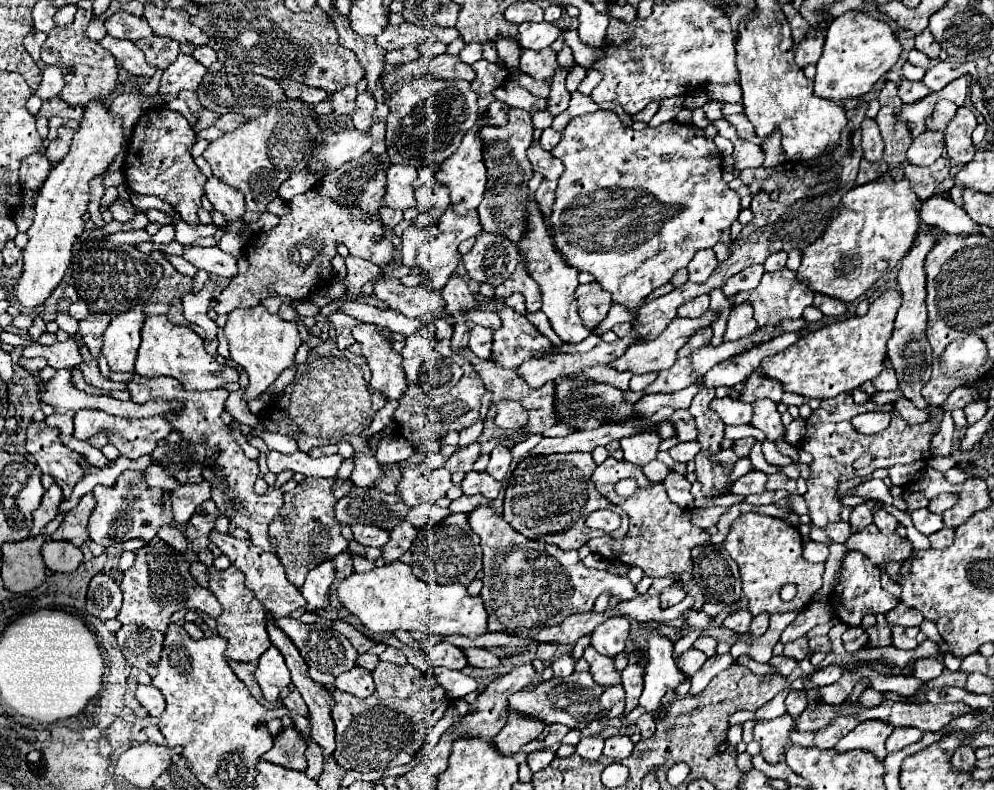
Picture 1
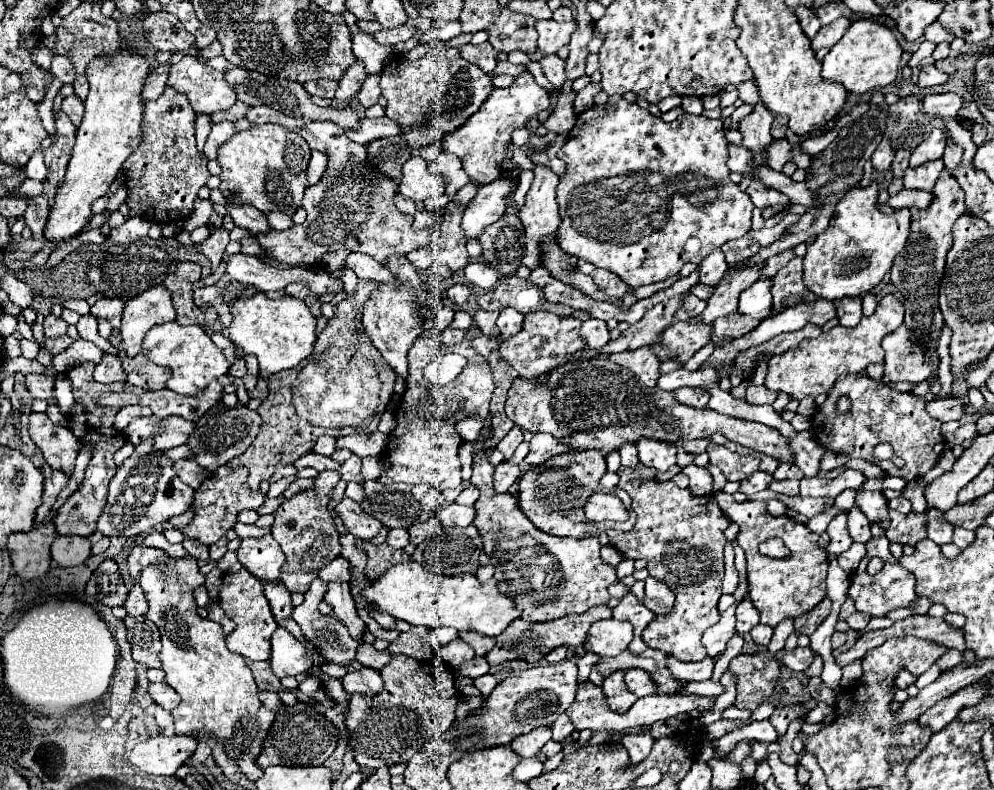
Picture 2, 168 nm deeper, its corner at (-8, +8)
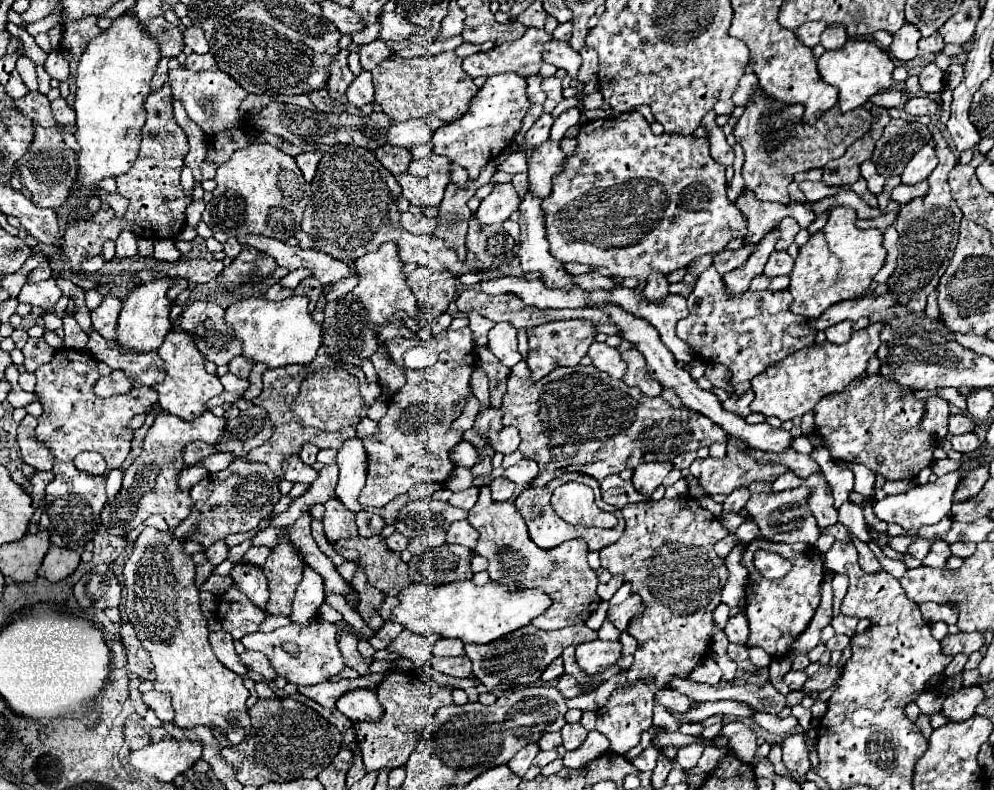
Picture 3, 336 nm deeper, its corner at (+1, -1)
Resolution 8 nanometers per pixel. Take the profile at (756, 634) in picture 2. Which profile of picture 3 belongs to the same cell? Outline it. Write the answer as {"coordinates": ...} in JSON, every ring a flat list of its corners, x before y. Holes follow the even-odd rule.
{"coordinates":[[748,647,748,651,750,651,752,665,756,665,756,667,770,667,772,657,764,649,760,649,760,647]]}

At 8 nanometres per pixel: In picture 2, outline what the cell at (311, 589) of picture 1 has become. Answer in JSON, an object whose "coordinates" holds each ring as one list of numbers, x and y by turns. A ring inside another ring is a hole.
{"coordinates":[[327,582,329,590,325,594,325,602,333,608,333,614,349,628,349,634,361,642,361,636,365,632,365,622,359,618,355,602,349,594,349,584,347,582]]}

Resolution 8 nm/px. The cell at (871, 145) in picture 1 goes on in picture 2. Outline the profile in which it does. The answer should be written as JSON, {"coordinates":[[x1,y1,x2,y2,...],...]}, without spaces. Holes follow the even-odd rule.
{"coordinates":[[885,136,883,142,877,146,877,150,873,152,871,162,873,162,875,170,887,170,893,162,893,156,895,156,895,152,891,148,891,140,887,140,887,136]]}

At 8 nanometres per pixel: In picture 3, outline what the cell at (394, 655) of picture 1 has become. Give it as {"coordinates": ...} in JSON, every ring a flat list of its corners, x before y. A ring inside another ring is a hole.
{"coordinates":[[402,631,394,641,392,645,388,645,388,651,394,651,398,653,400,657,406,657,410,661,414,661,414,667,420,669,428,663,428,659,432,657,432,649,434,649,434,643,438,641,440,637,434,635,434,633,428,633,428,635,414,635,410,631]]}

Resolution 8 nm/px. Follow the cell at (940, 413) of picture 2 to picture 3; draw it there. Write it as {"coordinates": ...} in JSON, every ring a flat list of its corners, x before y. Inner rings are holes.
{"coordinates":[[950,415,950,433,952,435,960,435,960,433,970,433,976,427,976,421,966,417,966,415]]}

